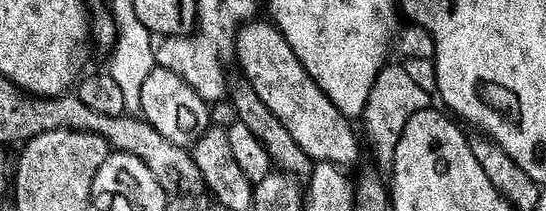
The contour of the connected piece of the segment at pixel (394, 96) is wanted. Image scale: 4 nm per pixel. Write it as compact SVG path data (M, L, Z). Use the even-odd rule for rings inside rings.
M393 64L383 66L372 86L368 104L360 116L360 122L366 125L366 138L374 149L379 171L389 171L390 165L394 163L396 144L400 144L400 132L404 132L404 124L408 124L408 120L412 120L416 112L427 109L430 105L429 92L404 67Z

